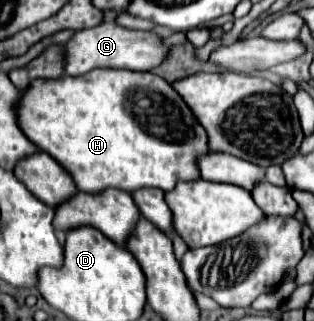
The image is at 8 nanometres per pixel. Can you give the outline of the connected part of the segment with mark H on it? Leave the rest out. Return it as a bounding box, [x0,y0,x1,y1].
[19,68,211,194]

